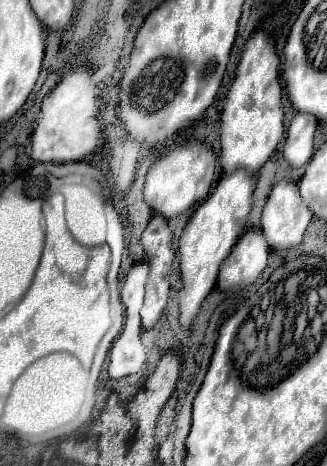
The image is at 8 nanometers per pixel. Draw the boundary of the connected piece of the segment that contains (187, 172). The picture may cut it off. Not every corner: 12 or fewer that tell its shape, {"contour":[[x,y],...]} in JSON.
{"contour":[[175,145],[149,167],[145,201],[167,219],[207,197],[215,153]]}

